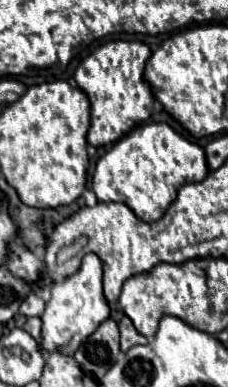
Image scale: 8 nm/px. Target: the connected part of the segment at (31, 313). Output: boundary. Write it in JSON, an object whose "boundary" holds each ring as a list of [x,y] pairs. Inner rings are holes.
{"boundary":[[[30,293],[30,295],[22,301],[18,313],[26,315],[26,317],[40,317],[40,315],[44,313],[44,301],[42,301],[38,295]]]}

